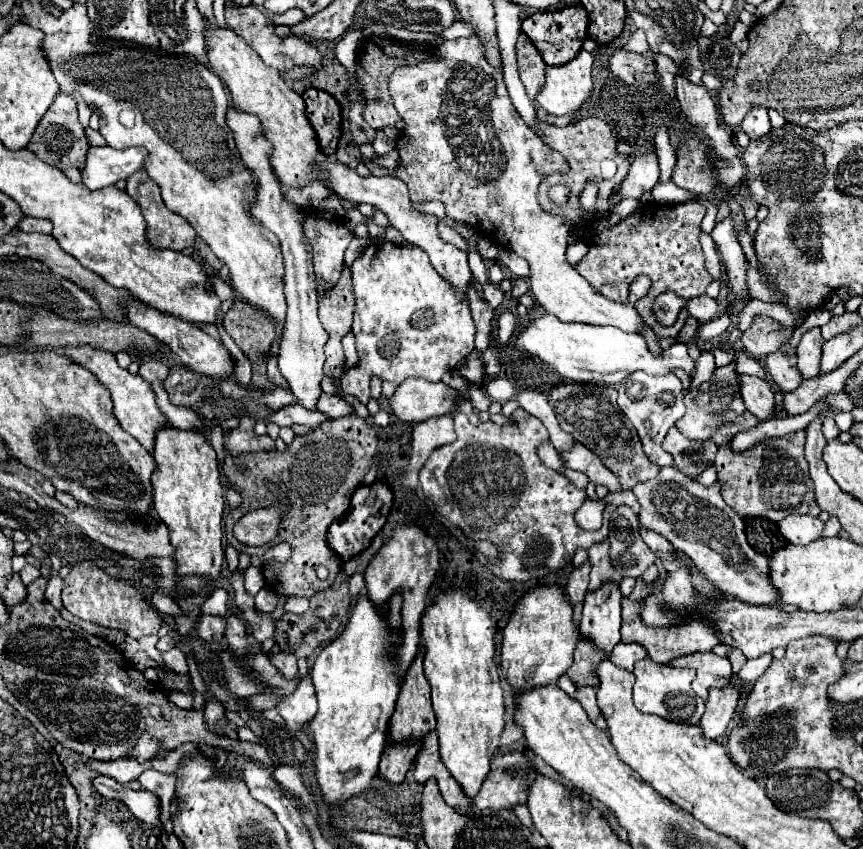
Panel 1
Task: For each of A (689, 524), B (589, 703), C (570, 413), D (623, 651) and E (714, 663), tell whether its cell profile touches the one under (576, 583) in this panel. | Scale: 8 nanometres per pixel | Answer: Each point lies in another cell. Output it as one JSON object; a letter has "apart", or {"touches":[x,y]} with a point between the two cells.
{"A":"apart","B":"apart","C":"apart","D":"apart","E":"apart"}

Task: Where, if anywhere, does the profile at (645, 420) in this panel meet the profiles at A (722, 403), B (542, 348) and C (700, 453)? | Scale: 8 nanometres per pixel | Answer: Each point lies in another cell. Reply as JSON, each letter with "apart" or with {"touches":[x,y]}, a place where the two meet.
{"A":{"touches":[684,410]},"B":{"touches":[648,373]},"C":{"touches":[665,449]}}

